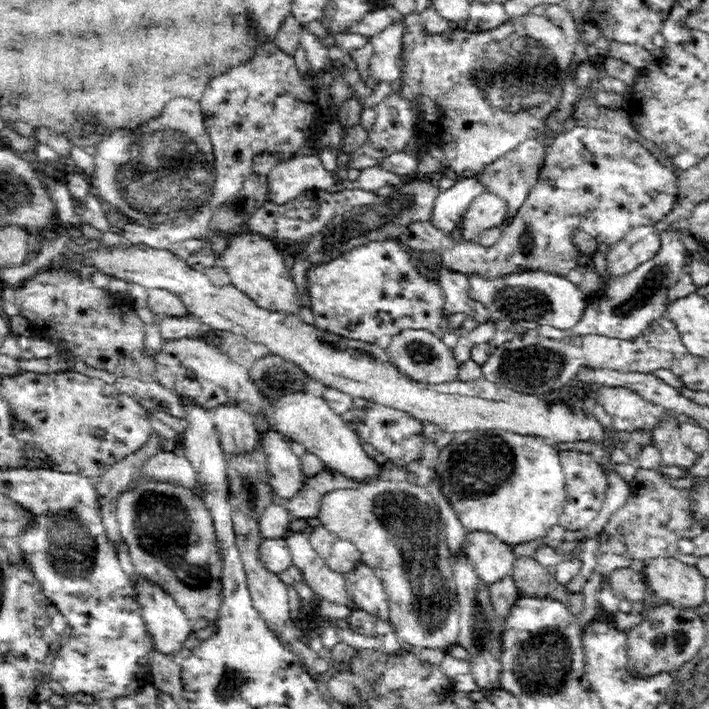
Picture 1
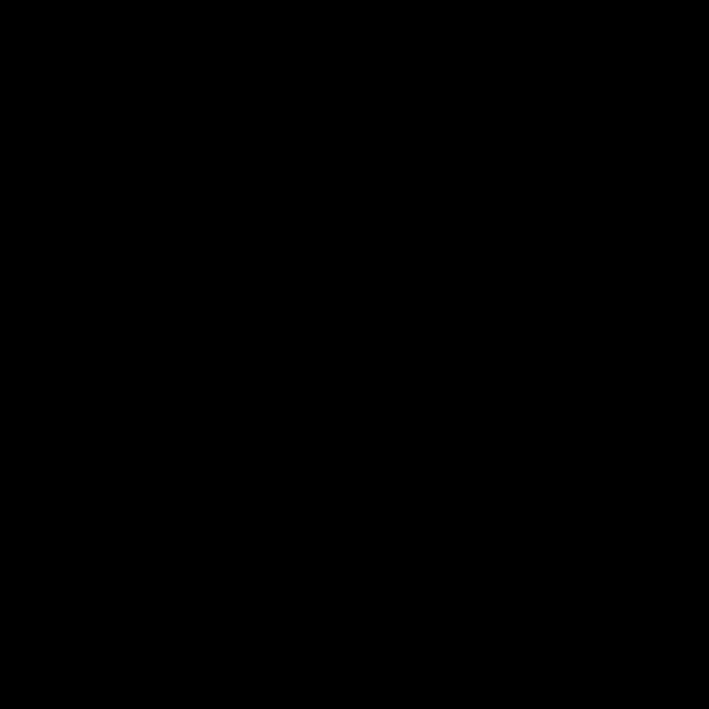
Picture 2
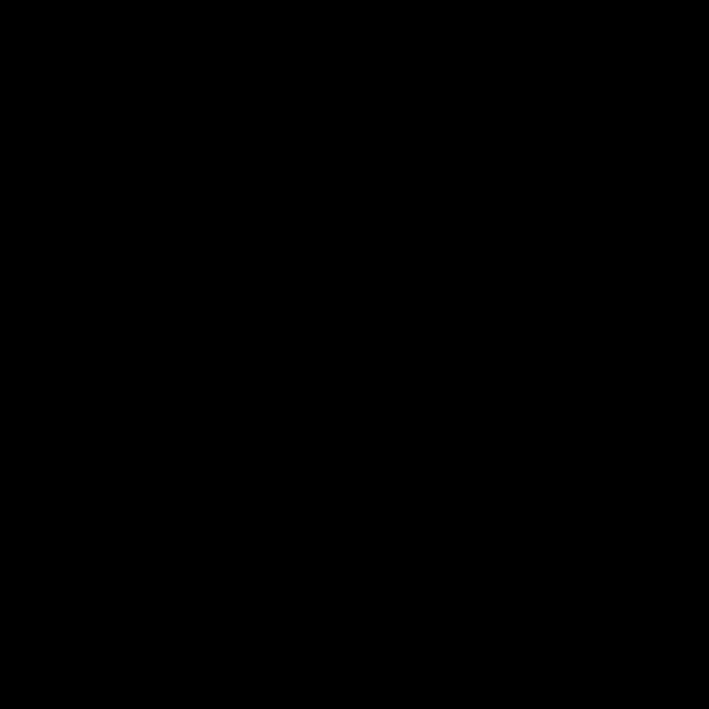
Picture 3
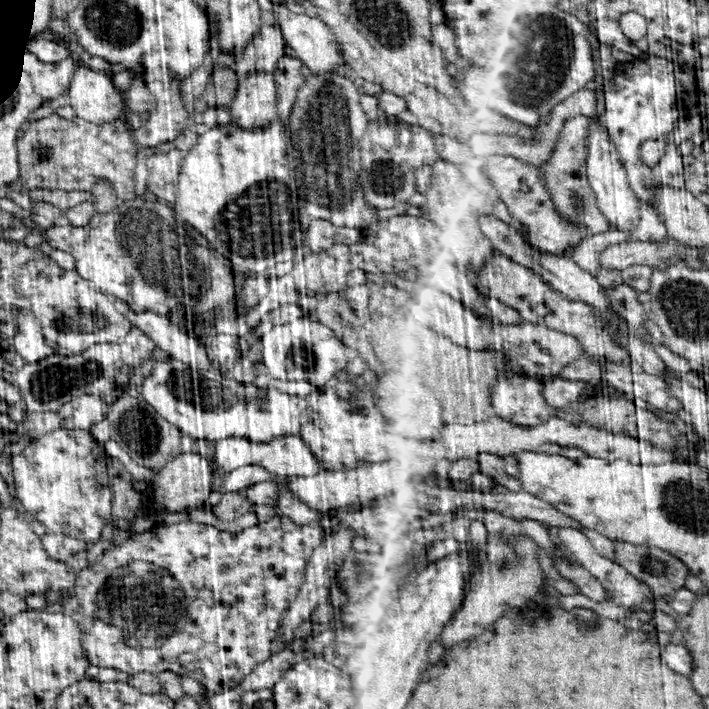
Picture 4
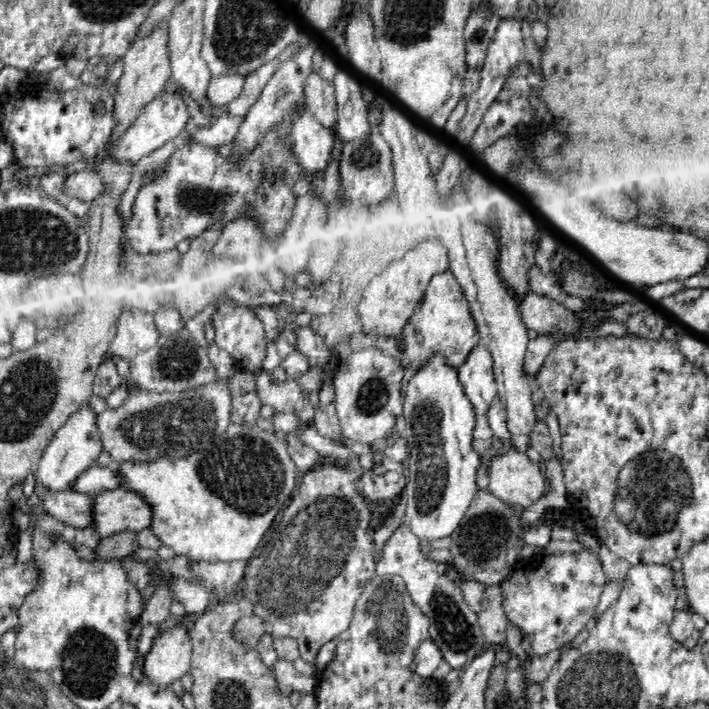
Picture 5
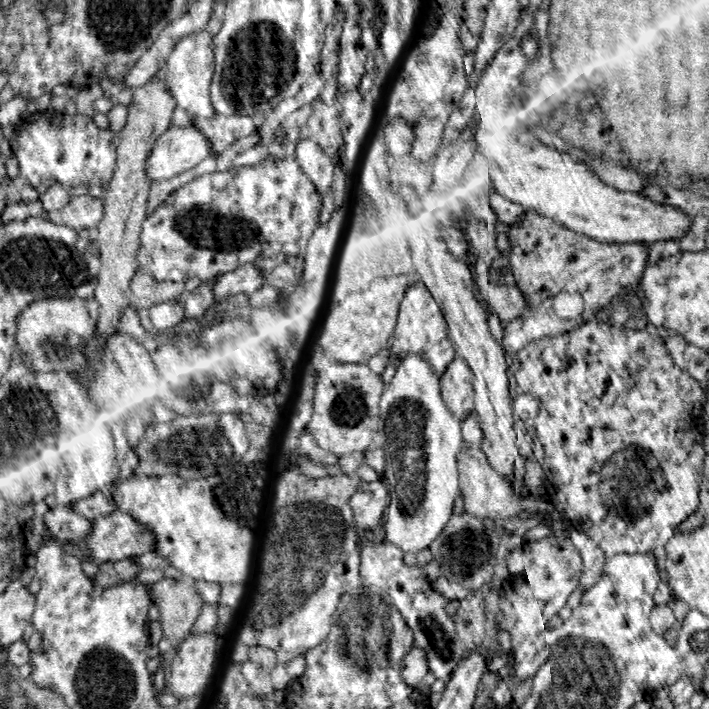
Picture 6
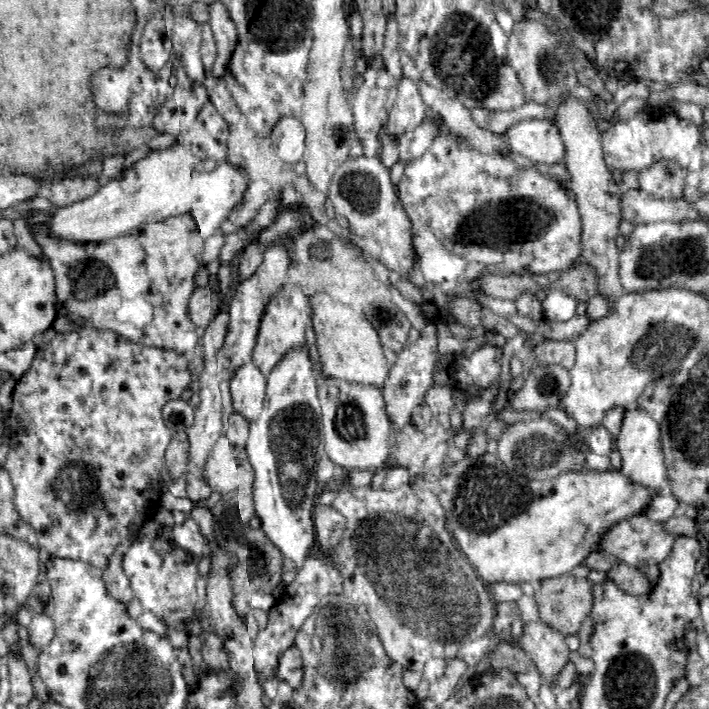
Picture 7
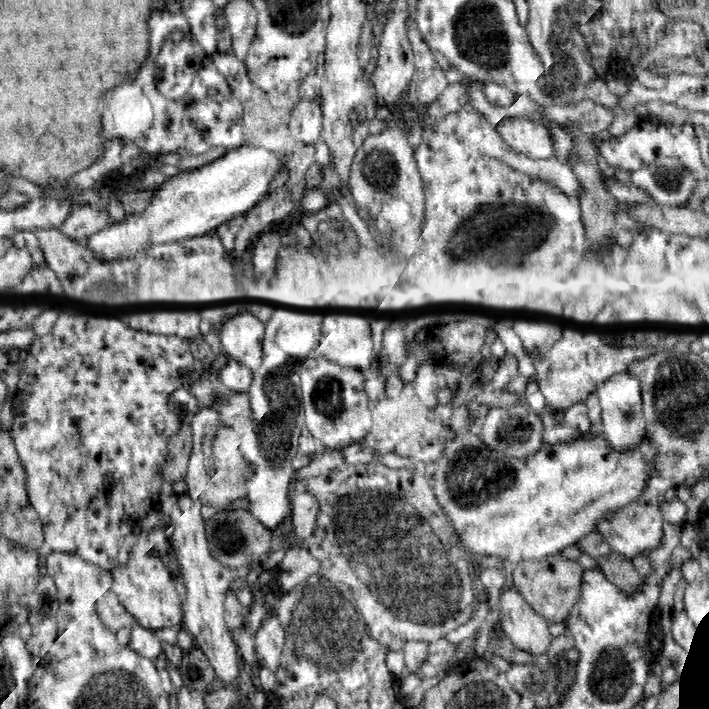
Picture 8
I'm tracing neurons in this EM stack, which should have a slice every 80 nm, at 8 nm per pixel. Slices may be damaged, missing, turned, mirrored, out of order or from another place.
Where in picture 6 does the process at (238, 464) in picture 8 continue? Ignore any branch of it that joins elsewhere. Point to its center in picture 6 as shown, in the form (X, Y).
(486, 494)

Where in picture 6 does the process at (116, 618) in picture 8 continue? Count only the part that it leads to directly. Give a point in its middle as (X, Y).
(594, 558)

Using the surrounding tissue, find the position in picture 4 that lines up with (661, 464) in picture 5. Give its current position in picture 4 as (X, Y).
(167, 616)

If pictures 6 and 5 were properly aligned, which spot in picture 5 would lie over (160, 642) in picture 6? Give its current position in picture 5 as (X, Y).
(144, 620)

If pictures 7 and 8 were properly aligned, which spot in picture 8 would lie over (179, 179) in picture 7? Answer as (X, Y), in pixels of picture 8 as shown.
(198, 200)

